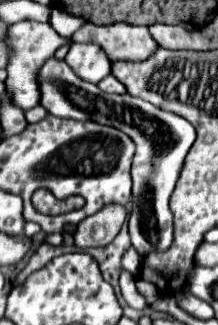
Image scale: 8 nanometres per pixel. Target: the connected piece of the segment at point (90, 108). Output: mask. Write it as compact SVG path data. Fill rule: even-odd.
M48 58L40 68L38 88L40 106L44 106L48 114L108 124L134 140L136 154L132 162L132 210L128 218L132 246L140 256L168 250L172 242L172 214L168 208L168 198L176 186L184 158L196 140L196 130L192 124L178 114L164 112L140 98L132 98L130 94L104 94L96 84L78 78L64 60L56 58Z

